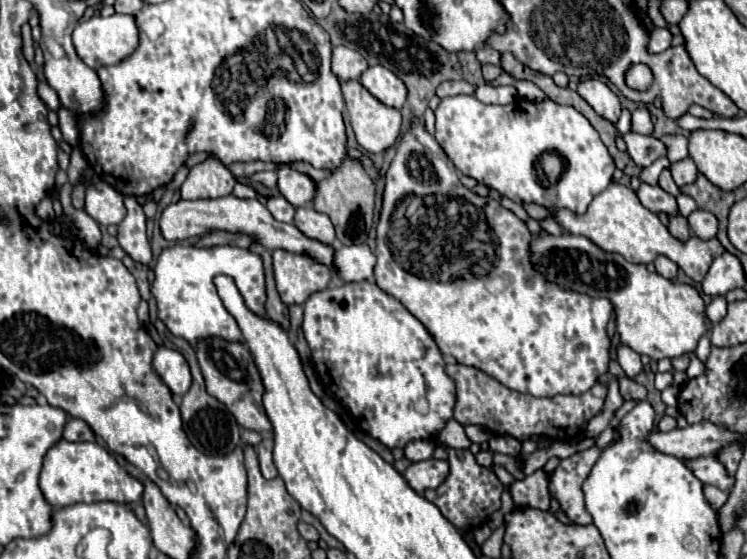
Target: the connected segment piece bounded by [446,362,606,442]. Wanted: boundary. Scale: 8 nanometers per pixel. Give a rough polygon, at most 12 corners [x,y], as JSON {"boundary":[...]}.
{"boundary":[[450,362],[454,420],[516,440],[568,442],[606,388],[534,398]]}

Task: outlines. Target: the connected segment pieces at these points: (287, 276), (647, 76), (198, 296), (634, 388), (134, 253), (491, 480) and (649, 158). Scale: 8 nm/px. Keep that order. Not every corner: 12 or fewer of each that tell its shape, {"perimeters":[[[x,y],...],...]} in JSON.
{"perimeters":[[[274,250],[278,294],[304,304],[332,282],[310,256]],[[632,64],[626,84],[634,90],[648,90],[652,70],[646,64]],[[170,246],[156,268],[158,318],[192,346],[240,342],[214,276],[264,316],[262,258],[236,246]],[[619,378],[625,401],[646,399],[648,392],[630,378]],[[124,196],[128,214],[118,242],[134,262],[148,266],[152,248],[136,196]],[[470,450],[424,498],[458,530],[484,524],[504,486]],[[620,134],[630,158],[646,168],[666,156],[666,144],[654,136]]]}

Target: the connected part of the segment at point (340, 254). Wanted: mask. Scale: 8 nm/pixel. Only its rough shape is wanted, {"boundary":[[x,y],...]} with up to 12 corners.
{"boundary":[[368,244],[340,246],[334,264],[342,282],[372,280]]}

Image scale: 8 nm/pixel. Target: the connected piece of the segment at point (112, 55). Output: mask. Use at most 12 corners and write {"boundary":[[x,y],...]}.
{"boundary":[[92,16],[74,28],[94,70],[120,64],[140,42],[134,16]]}

